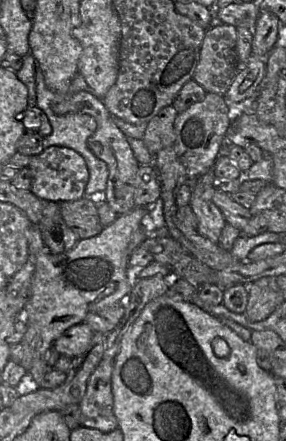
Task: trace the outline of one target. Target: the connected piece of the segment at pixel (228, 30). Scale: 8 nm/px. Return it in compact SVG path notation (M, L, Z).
M214 22L206 29L193 80L206 92L225 96L238 66L236 27Z

